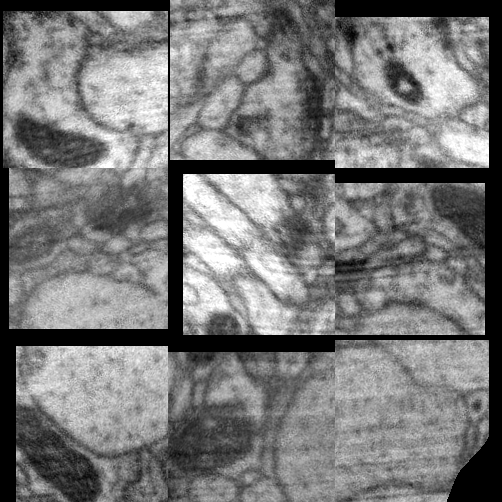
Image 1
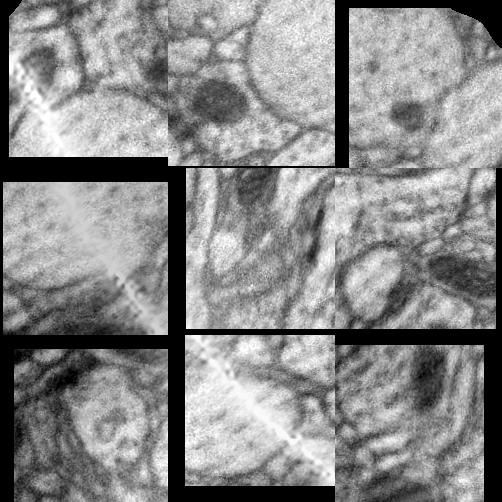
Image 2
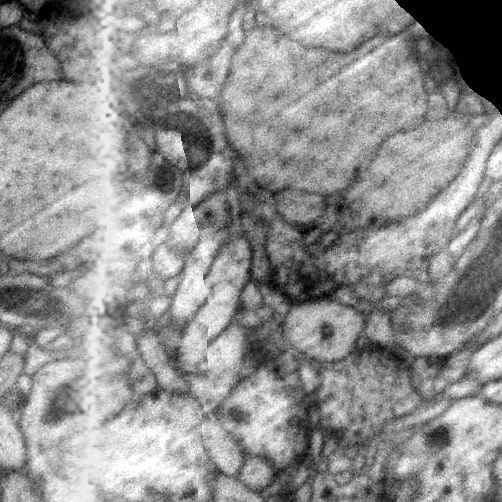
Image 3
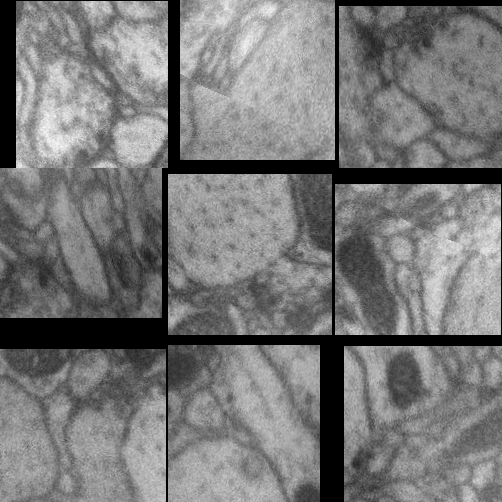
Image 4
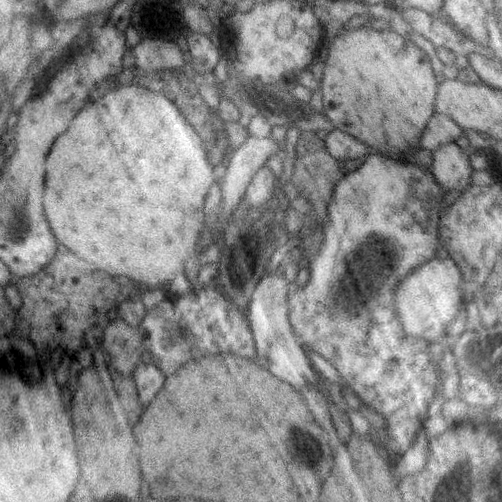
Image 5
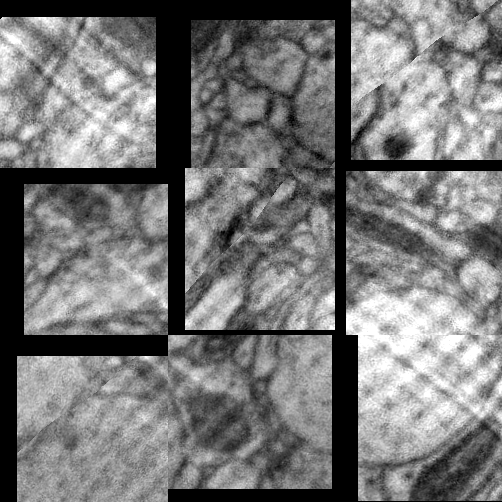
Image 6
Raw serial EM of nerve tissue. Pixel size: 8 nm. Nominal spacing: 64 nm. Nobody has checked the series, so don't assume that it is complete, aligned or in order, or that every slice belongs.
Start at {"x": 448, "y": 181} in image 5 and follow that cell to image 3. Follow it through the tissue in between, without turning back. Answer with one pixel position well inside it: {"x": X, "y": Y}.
{"x": 258, "y": 474}

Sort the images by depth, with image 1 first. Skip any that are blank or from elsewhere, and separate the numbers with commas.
1, 3, 4, 6, 2, 5

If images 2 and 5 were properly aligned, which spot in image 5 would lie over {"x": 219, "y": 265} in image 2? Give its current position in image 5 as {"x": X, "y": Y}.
{"x": 263, "y": 183}

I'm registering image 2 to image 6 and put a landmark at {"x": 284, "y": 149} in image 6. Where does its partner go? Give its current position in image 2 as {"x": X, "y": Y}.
{"x": 295, "y": 376}

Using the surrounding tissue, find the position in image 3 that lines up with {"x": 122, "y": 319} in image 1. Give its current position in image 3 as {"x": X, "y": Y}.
{"x": 79, "y": 189}

